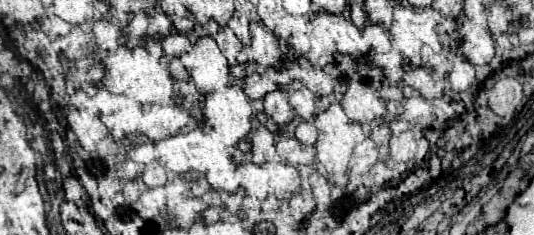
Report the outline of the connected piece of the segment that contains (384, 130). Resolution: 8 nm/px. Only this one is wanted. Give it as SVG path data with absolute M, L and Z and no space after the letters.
M382 123L372 129L370 137L378 146L388 146L388 137L390 137L390 128L388 124Z

